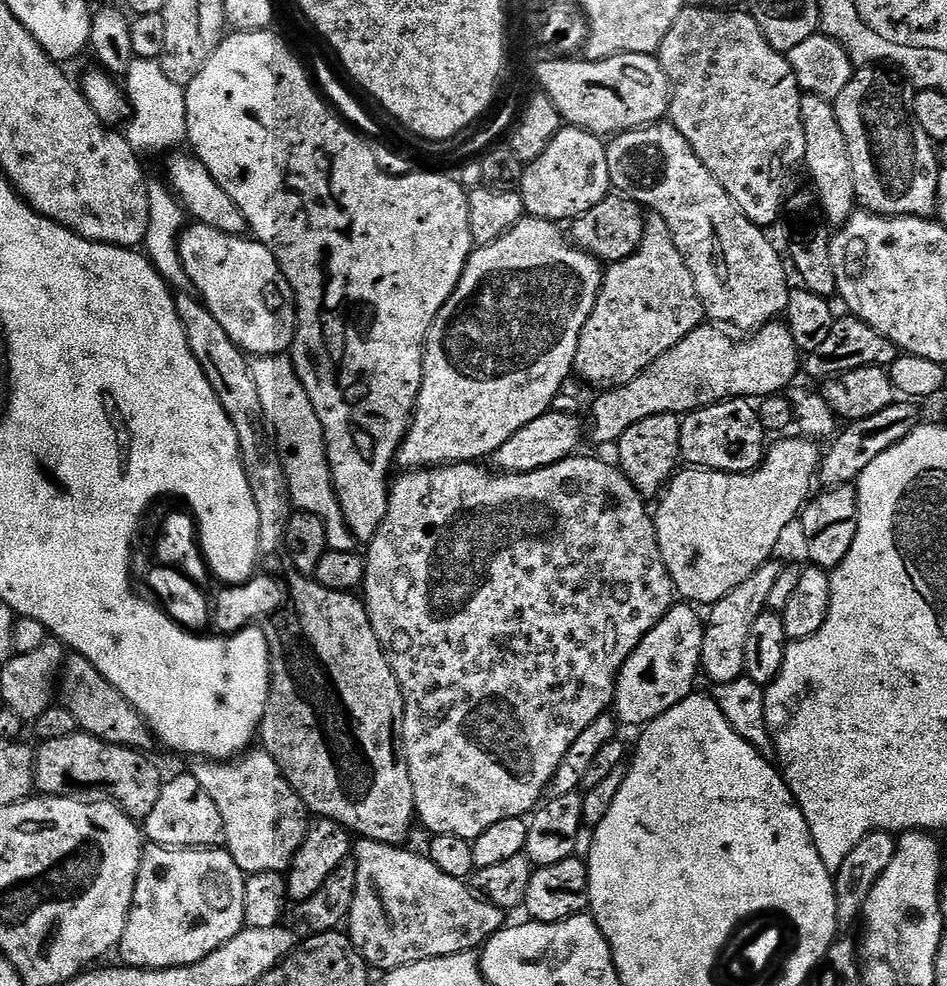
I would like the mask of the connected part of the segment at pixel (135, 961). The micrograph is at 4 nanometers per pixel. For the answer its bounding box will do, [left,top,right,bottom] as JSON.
[118,847,246,968]

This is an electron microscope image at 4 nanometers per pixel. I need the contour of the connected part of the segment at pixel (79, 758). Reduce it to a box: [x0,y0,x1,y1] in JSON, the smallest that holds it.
[35,731,166,822]

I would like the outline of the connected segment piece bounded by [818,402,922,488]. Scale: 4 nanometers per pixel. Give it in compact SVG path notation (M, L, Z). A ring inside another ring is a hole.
M897 402L886 406L886 410L878 410L878 414L870 414L870 418L854 420L841 427L823 453L818 473L819 483L822 482L824 488L837 488L859 480L866 466L870 466L878 454L886 454L886 450L905 440L915 428L920 427L920 408L921 405L916 402Z

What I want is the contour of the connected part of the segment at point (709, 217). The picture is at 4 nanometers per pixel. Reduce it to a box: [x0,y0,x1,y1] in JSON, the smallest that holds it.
[606,122,790,334]

